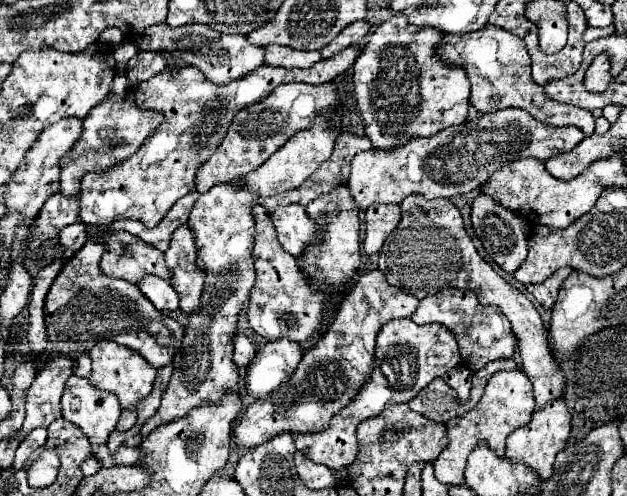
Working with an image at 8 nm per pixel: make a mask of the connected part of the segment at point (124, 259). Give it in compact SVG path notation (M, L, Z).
M91 231L91 235L105 241L107 249L111 249L111 253L101 259L101 271L105 275L127 279L131 283L139 283L147 275L169 281L169 267L165 265L163 253L143 239L127 231L115 231L111 235Z

